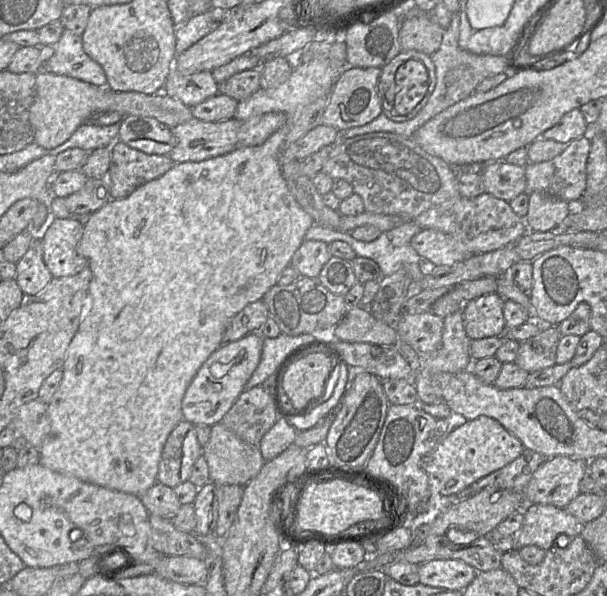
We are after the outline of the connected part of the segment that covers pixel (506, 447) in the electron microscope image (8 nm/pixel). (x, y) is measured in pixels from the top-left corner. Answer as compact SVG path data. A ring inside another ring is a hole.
M479 416L457 425L430 452L431 463L426 473L440 482L440 493L444 496L456 494L479 479L506 466L524 450L521 441L509 433L497 420Z

